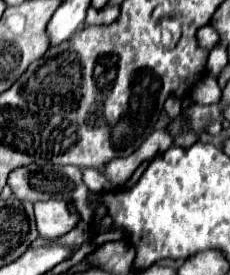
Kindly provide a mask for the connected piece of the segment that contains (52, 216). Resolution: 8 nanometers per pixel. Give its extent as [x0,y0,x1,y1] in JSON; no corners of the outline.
[34,199,80,239]

